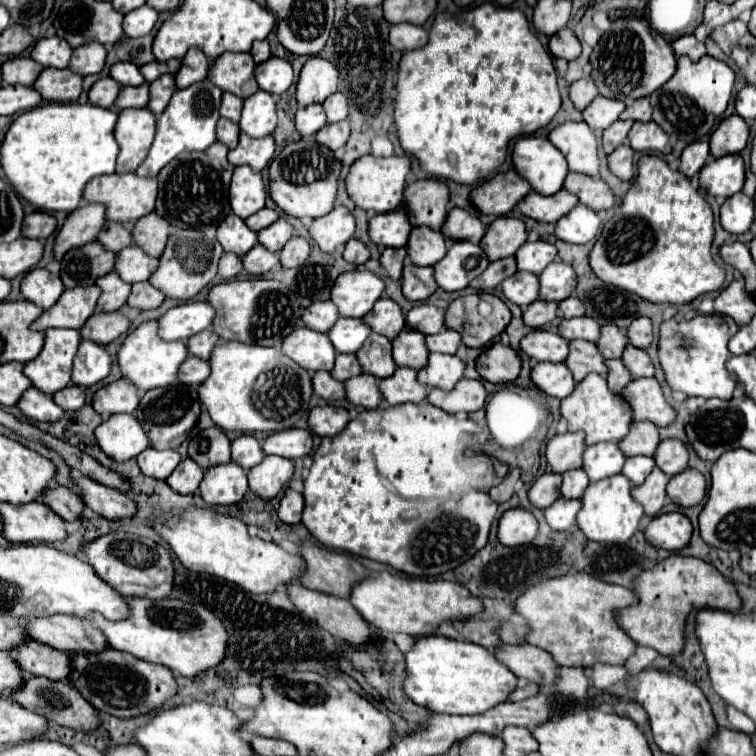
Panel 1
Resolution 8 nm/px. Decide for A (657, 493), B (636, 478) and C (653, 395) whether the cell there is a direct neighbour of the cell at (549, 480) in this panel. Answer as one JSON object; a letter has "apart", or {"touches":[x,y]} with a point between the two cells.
{"A":"apart","B":"apart","C":"apart"}

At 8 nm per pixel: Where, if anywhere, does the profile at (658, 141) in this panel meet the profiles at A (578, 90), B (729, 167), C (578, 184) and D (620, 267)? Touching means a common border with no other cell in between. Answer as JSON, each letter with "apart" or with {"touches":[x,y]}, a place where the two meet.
{"A":"apart","B":"apart","C":"apart","D":{"touches":[653,152]}}

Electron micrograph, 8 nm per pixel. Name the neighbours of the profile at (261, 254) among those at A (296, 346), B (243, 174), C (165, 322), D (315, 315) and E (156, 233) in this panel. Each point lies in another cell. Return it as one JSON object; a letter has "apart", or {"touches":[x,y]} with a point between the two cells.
{"A":"apart","B":"apart","C":"apart","D":"apart","E":"apart"}

